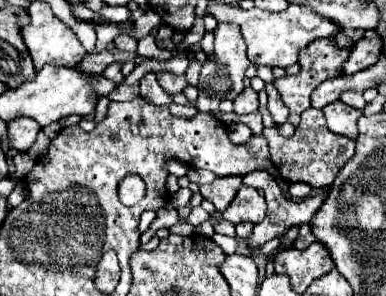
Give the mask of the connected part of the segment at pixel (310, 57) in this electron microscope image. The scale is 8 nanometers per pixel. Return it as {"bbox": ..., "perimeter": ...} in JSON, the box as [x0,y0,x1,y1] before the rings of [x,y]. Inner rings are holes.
{"bbox":[274,38,348,126],"perimeter":[[[324,38],[324,40],[314,40],[314,42],[310,42],[308,48],[300,50],[300,60],[298,60],[298,64],[302,66],[300,74],[296,74],[296,76],[284,76],[284,78],[276,78],[276,80],[274,80],[276,90],[280,92],[284,104],[286,104],[288,110],[290,110],[290,118],[288,118],[288,120],[290,120],[294,126],[300,122],[302,110],[308,110],[308,108],[310,108],[310,94],[312,94],[312,90],[314,90],[320,82],[324,82],[324,80],[328,80],[328,78],[332,78],[332,76],[340,76],[340,72],[342,72],[342,64],[344,64],[346,58],[348,58],[348,50],[342,50],[342,48],[334,46],[332,40],[334,40],[334,38]]]}

